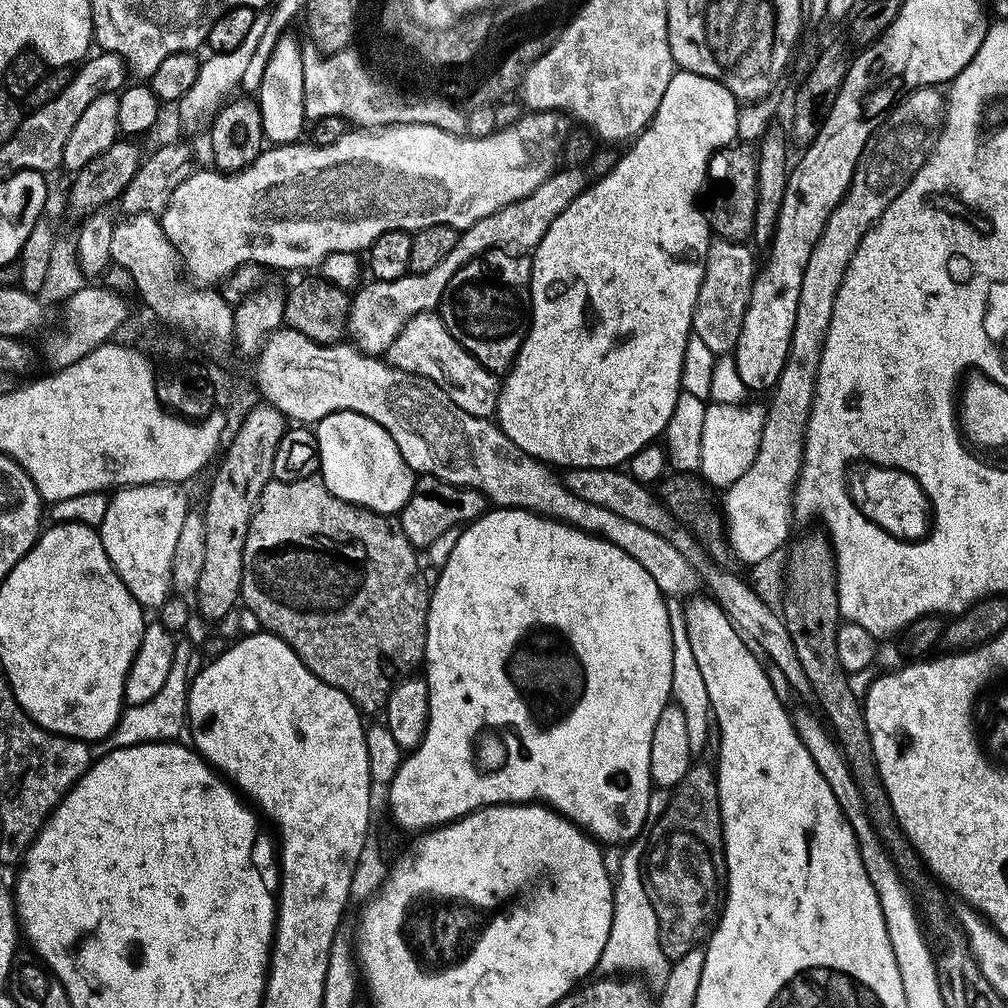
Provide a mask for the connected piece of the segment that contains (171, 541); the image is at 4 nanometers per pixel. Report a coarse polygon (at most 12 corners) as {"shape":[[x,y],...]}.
{"shape":[[172,482],[111,493],[100,541],[126,590],[156,610],[190,511]]}

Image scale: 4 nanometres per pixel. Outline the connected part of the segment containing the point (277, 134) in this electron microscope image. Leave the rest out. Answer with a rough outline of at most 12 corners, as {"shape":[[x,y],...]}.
{"shape":[[276,40],[260,72],[258,103],[269,145],[305,133],[304,54]]}

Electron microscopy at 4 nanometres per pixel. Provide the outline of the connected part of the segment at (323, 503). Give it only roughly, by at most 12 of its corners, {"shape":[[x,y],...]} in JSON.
{"shape":[[271,479],[243,607],[361,713],[424,658],[382,512]]}

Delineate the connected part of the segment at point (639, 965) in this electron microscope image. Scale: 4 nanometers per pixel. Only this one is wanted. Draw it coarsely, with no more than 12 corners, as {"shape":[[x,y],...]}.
{"shape":[[623,852],[614,914],[597,964],[660,988],[662,952],[641,859]]}

